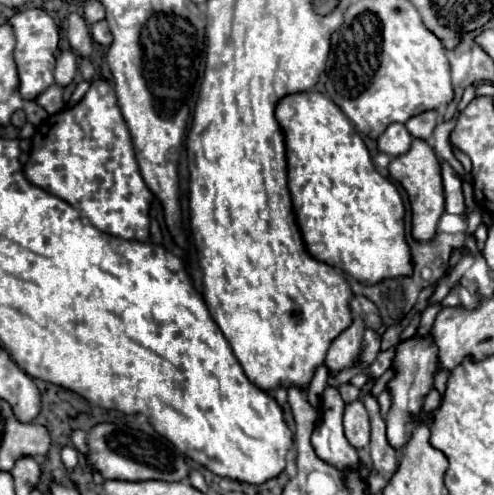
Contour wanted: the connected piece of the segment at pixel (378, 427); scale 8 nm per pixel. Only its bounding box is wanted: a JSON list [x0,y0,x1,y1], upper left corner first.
[362,393,398,479]

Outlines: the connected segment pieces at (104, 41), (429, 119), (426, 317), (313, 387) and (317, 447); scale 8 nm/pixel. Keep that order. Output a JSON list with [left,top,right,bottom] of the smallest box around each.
[[90,21,112,45],[406,109,438,141],[418,303,442,337],[305,364,329,409],[312,387,362,469]]

